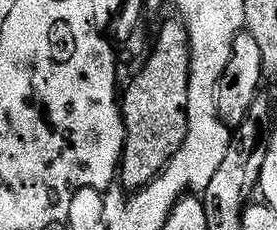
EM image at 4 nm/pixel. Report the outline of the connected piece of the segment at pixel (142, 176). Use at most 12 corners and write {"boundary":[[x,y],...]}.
{"boundary":[[161,26],[123,90],[119,182],[150,186],[189,131],[191,40]]}

